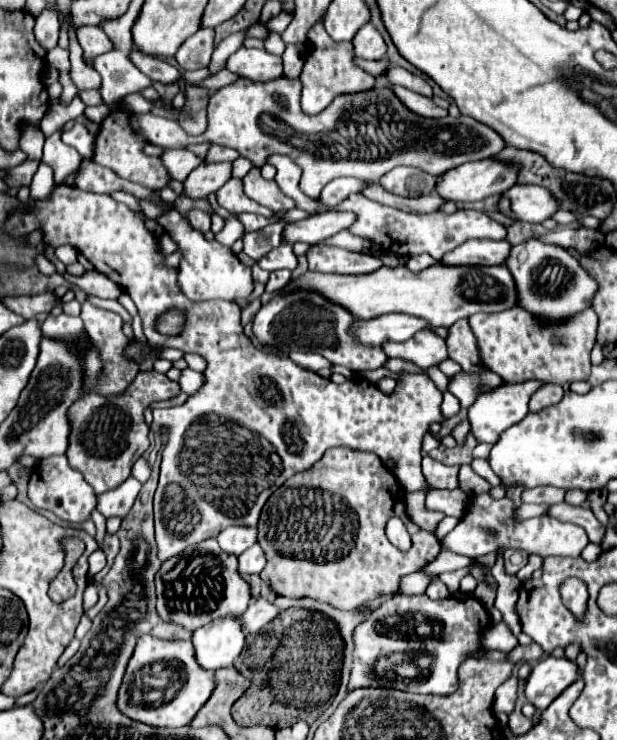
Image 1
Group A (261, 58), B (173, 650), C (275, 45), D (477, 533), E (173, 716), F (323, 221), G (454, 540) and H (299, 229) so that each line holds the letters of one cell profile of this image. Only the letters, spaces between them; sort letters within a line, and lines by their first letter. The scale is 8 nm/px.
A
B E
C
D G
F H

